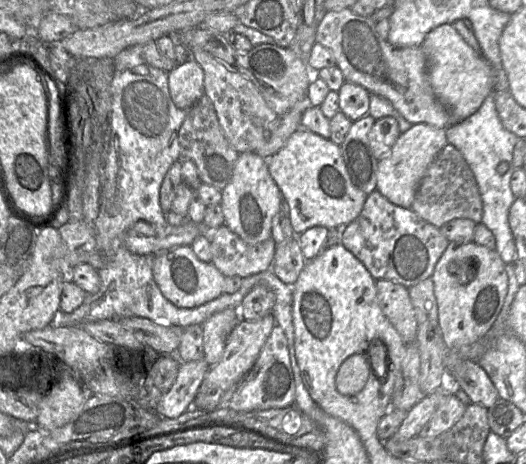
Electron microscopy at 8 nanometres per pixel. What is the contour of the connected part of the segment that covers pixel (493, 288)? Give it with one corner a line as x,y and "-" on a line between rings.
473,241
449,242
430,277
437,301
438,324
448,349
475,343
491,328
508,290
505,265
495,249

